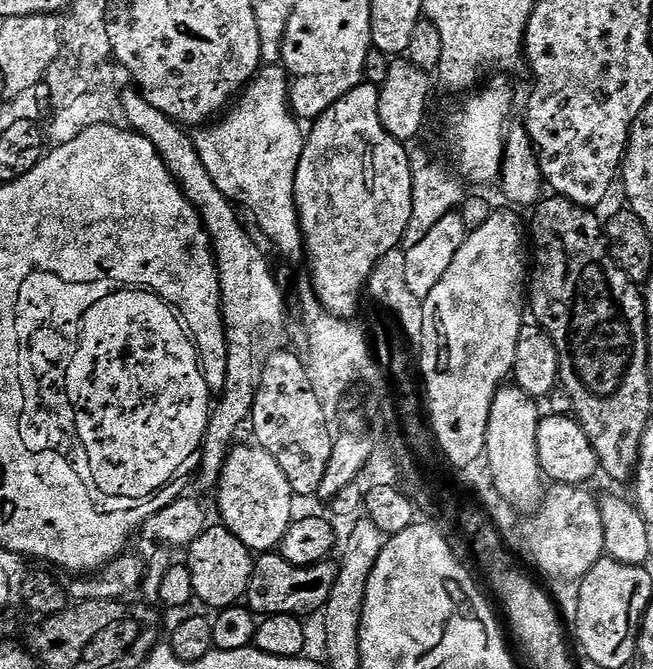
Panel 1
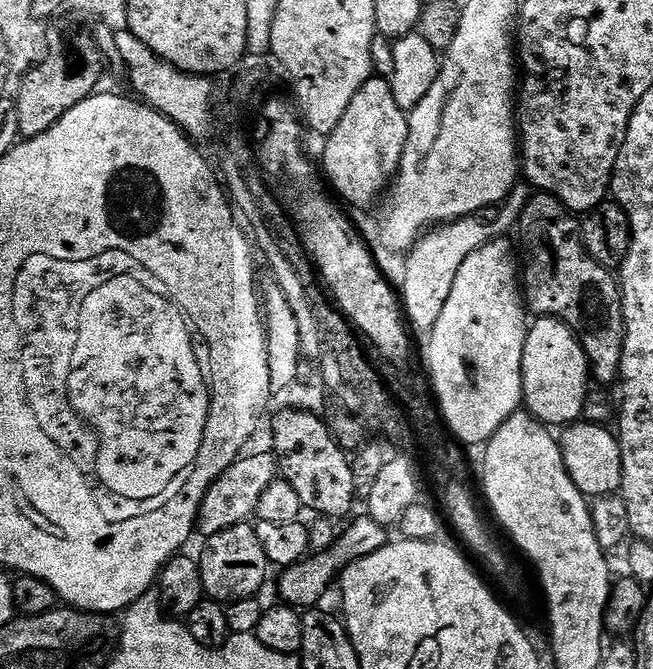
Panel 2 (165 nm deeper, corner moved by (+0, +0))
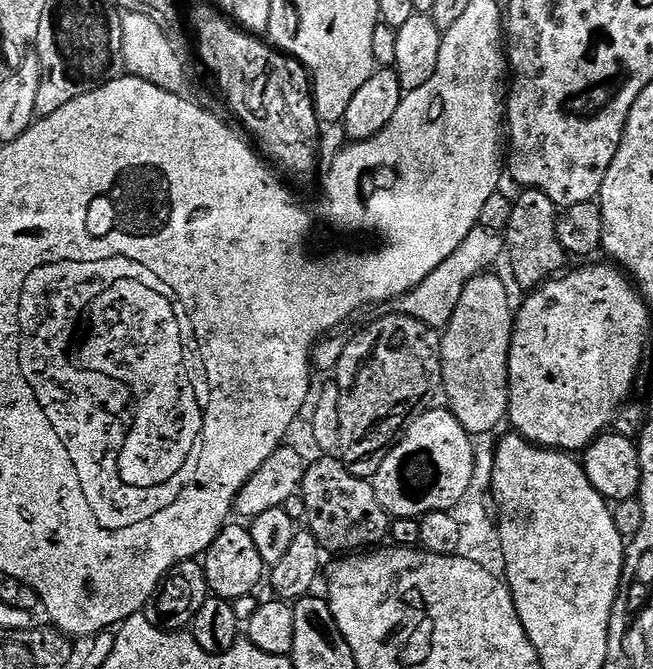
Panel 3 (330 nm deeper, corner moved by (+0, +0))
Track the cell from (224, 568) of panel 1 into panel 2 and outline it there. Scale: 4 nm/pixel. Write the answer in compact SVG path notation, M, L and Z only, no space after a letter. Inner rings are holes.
M251 523L236 524L233 528L222 530L207 537L208 545L198 556L200 578L205 597L217 602L233 602L244 597L255 597L268 576L270 565L262 550L256 529Z

